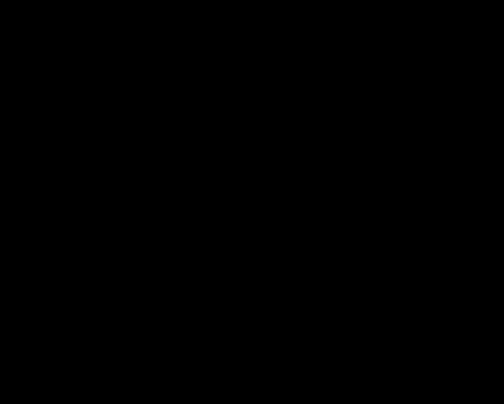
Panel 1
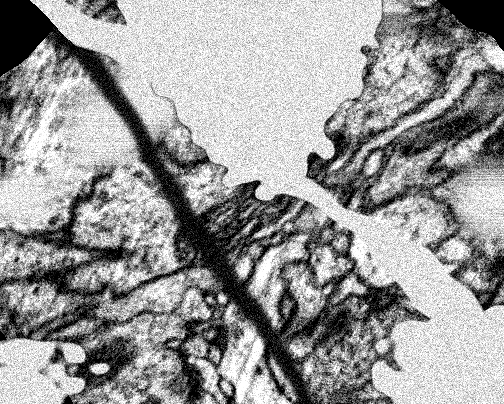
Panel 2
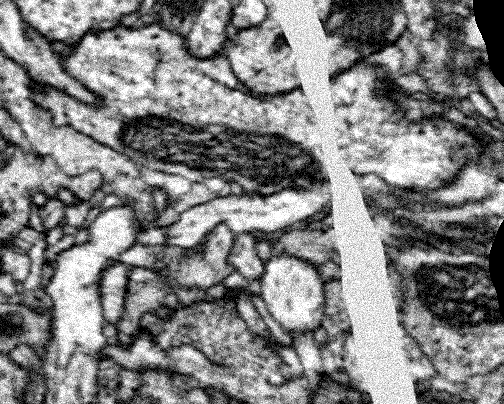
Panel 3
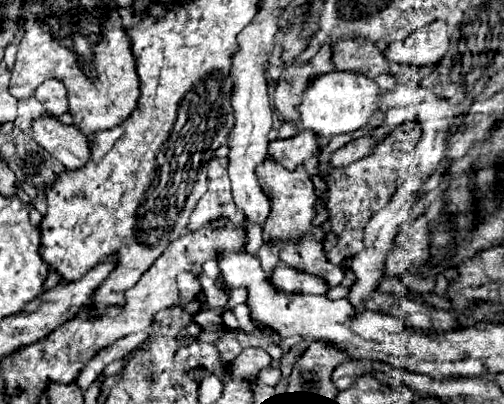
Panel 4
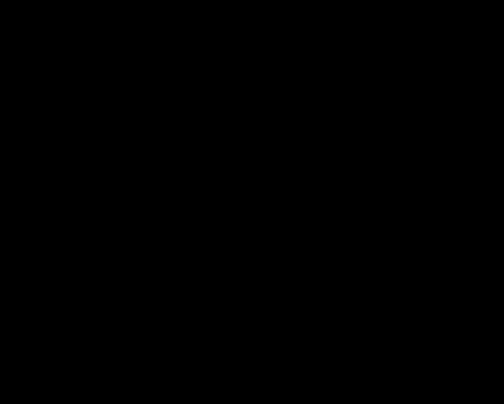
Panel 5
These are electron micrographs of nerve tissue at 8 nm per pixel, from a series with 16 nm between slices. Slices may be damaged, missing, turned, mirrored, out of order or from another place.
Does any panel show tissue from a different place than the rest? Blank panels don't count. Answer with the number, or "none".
none

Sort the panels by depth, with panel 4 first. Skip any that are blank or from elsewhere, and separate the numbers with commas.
4, 3, 2

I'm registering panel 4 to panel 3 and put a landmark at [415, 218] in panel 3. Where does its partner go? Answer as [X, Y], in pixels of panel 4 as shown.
[289, 8]

